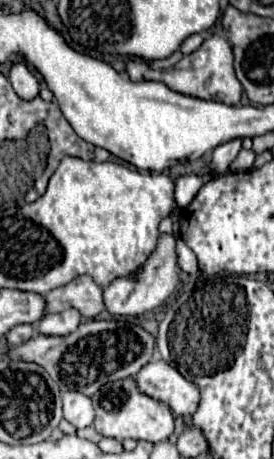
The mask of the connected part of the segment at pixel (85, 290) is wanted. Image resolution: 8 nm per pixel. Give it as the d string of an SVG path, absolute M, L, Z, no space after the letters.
M77 276L69 284L61 288L53 288L51 292L43 294L45 314L75 308L83 318L91 320L99 312L103 312L101 292L103 290L89 276Z

